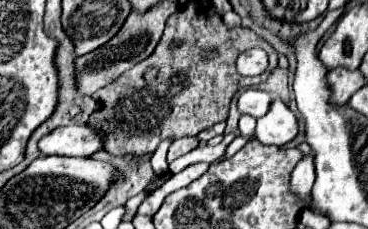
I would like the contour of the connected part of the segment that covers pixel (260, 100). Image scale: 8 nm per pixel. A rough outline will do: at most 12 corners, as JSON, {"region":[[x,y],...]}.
{"region":[[259,89],[239,97],[239,113],[263,117],[273,99]]}

